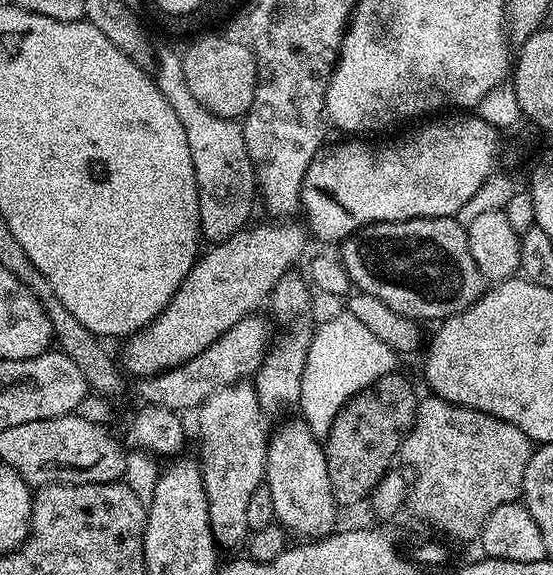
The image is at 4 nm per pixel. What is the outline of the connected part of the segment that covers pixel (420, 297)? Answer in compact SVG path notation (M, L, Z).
M440 215L438 219L404 219L401 223L374 223L371 231L381 235L373 239L357 256L357 247L353 241L346 242L339 258L344 263L352 286L358 292L379 297L383 305L395 309L395 313L403 313L409 319L426 321L437 319L444 321L450 315L458 315L466 311L475 300L480 299L487 290L485 275L475 265L475 257L471 257L471 245L466 224L448 215Z

